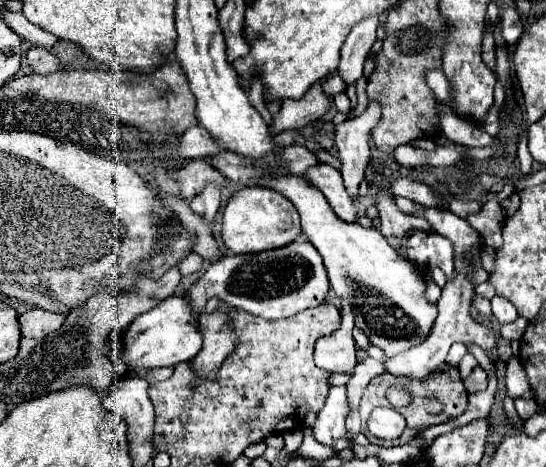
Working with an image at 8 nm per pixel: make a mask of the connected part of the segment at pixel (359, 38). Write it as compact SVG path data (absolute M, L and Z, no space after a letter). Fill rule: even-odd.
M377 17L363 19L361 23L353 27L351 35L341 47L341 63L337 67L337 73L345 81L347 87L355 83L359 77L363 77L363 63L377 39L377 33L375 33L377 25L379 25Z

